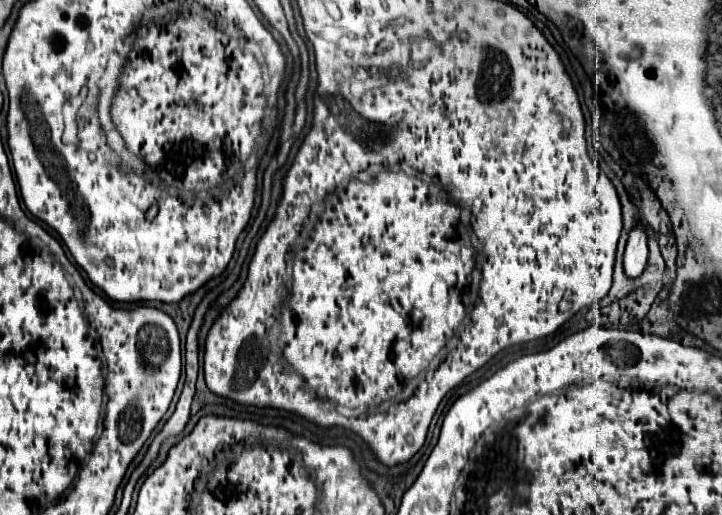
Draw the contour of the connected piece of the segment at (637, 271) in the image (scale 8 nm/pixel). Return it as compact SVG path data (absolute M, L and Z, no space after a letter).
M641 220L635 222L635 226L629 232L629 240L627 240L627 248L625 248L625 256L623 256L623 266L625 266L625 274L629 278L637 278L643 274L645 264L647 264L647 232Z

